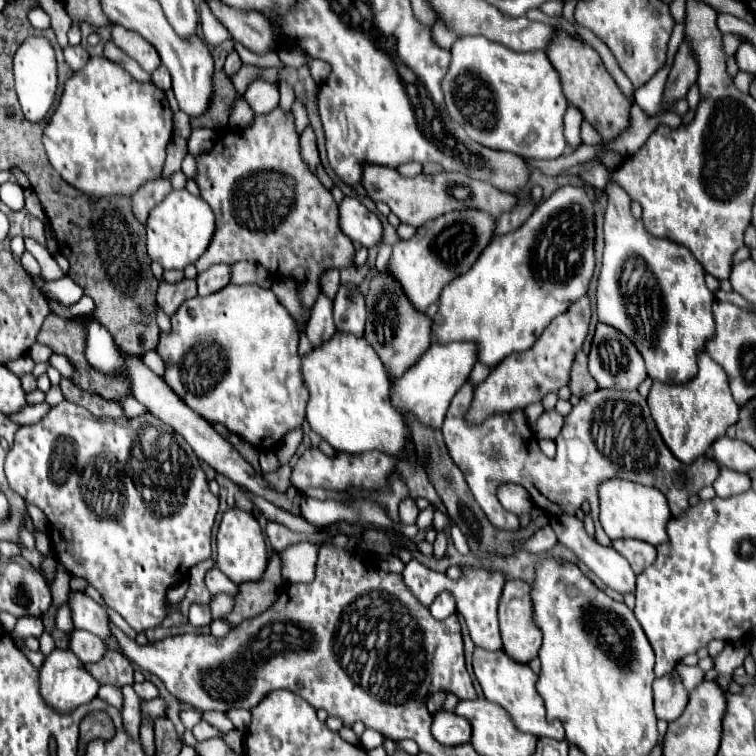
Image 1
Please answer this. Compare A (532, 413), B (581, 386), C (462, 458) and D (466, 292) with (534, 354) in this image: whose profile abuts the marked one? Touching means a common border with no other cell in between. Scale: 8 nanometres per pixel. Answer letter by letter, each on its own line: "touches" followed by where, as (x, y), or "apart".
A: touches (532, 403)
B: touches (571, 366)
C: touches (488, 415)
D: touches (540, 335)

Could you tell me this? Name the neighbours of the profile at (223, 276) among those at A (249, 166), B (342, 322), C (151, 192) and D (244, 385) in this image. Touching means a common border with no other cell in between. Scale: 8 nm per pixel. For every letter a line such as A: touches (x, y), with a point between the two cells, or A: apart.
A: touches (213, 265)
B: apart
C: apart
D: touches (213, 292)

